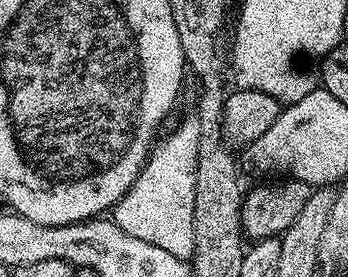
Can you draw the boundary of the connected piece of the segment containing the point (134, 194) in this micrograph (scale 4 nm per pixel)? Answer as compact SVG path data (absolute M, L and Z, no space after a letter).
M189 114L170 136L152 145L141 173L131 190L112 209L111 219L119 228L175 254L175 258L189 260L193 254L193 219L195 218L195 166L199 158L199 118Z

